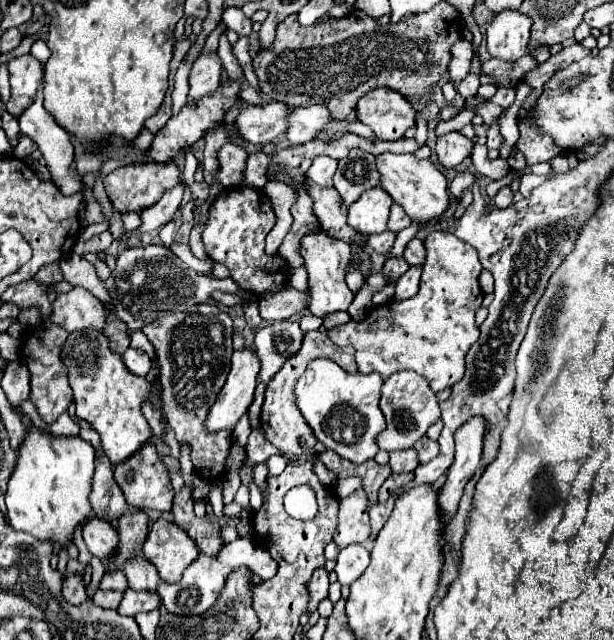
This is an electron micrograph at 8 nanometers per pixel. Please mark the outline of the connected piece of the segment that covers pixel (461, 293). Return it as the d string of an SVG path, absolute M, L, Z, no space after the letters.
M430 231L426 237L426 251L428 255L416 297L374 307L364 321L350 321L342 327L334 327L328 331L328 337L340 347L354 347L360 373L380 373L382 379L388 379L394 371L412 369L426 377L430 389L438 393L462 379L464 357L480 335L474 313L484 299L478 285L482 265L474 247L446 231Z

